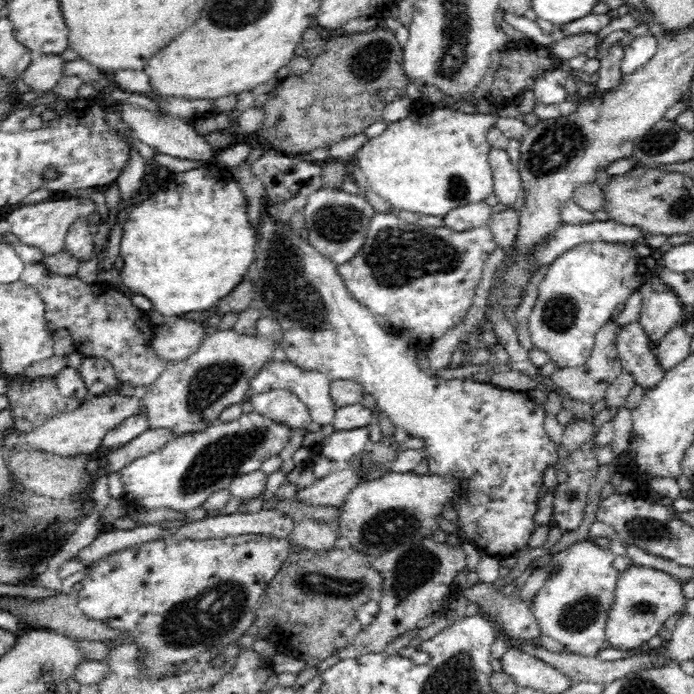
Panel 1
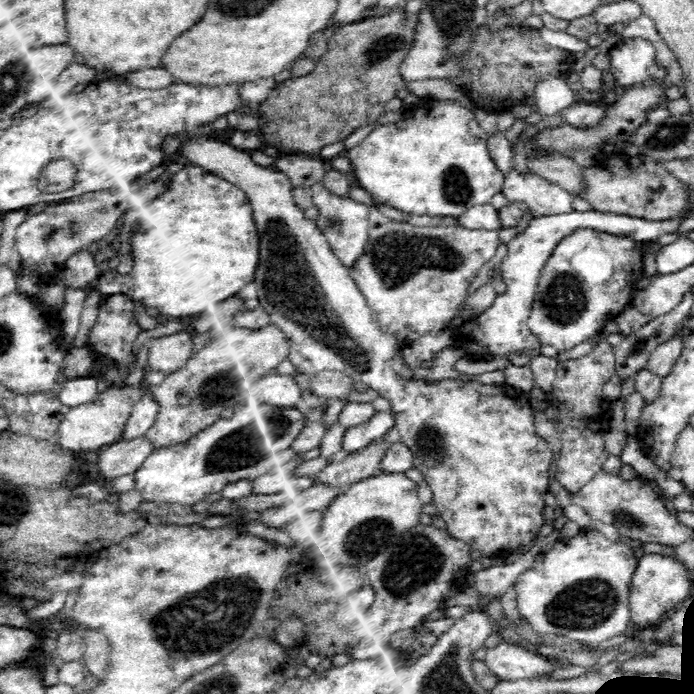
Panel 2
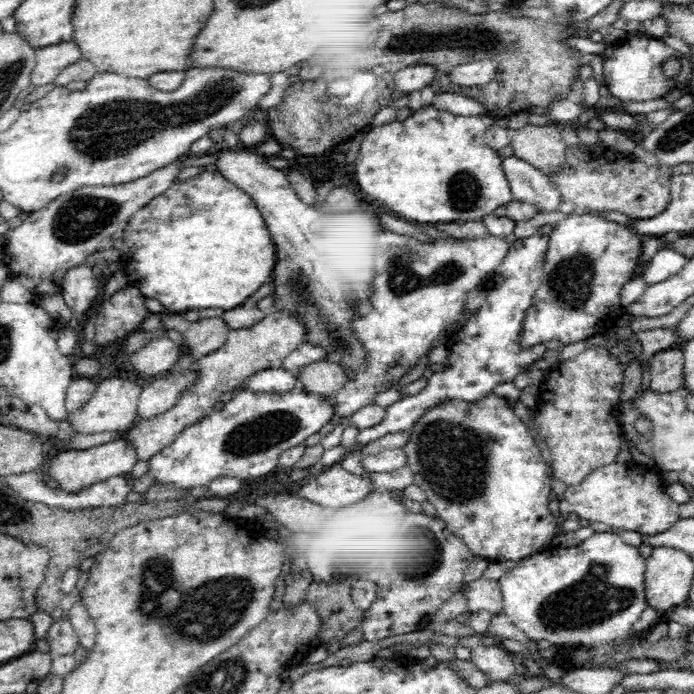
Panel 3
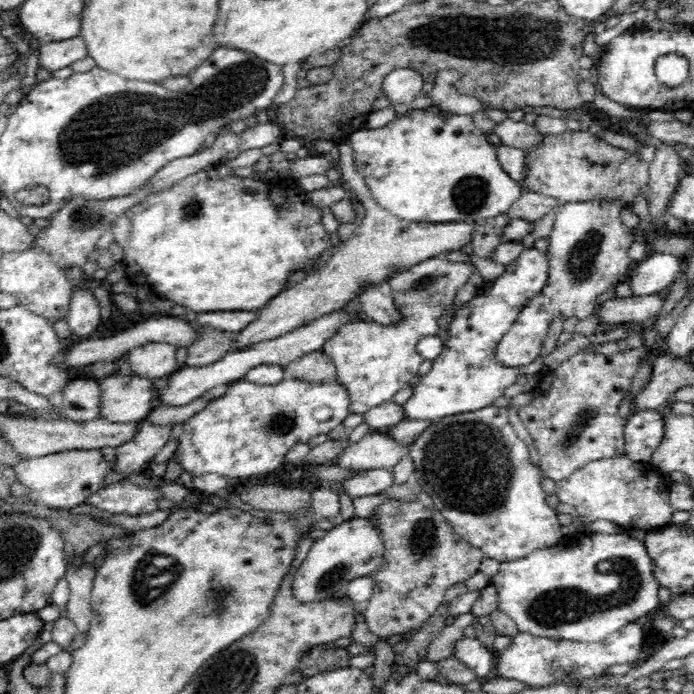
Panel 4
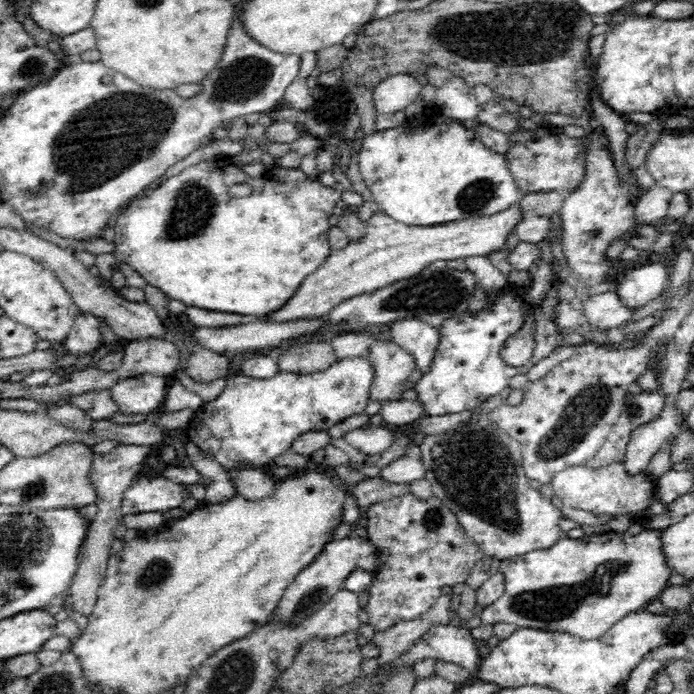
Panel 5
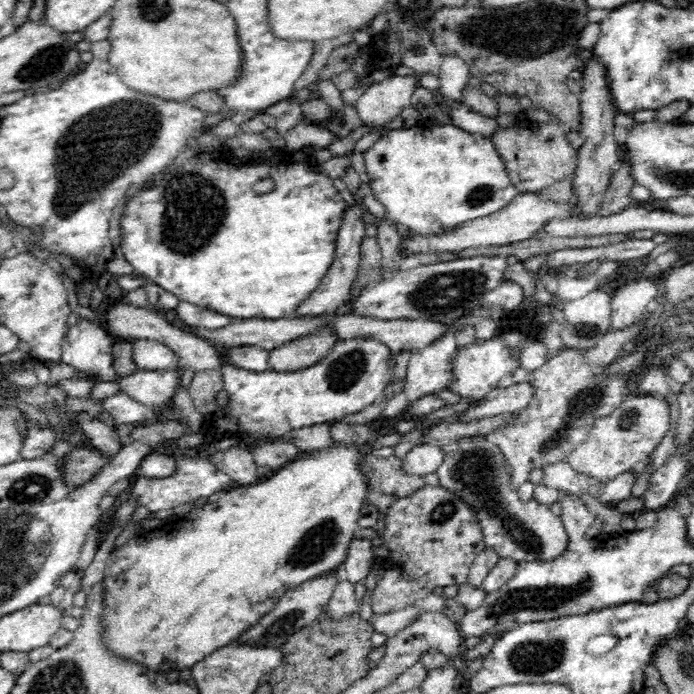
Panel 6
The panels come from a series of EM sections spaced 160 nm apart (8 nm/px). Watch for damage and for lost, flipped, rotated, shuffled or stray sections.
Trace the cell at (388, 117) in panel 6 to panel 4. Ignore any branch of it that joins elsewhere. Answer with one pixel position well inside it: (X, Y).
(402, 86)

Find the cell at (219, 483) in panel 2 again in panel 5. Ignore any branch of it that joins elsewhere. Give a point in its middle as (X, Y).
(253, 421)

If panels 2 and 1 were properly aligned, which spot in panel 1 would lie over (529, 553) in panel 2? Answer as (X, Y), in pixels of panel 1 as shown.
(531, 556)

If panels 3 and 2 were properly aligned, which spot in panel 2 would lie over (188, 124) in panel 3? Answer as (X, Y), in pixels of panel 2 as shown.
(186, 121)

